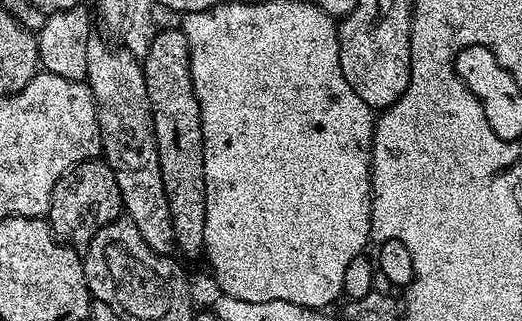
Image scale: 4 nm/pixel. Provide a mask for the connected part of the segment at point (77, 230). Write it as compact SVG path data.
M84 161L78 167L72 167L60 179L59 184L53 189L51 207L46 213L51 230L60 240L71 245L90 241L99 232L100 227L104 226L105 220L108 218L106 215L110 213L111 207L119 212L124 210L123 194L116 188L113 168L105 161L91 162Z

